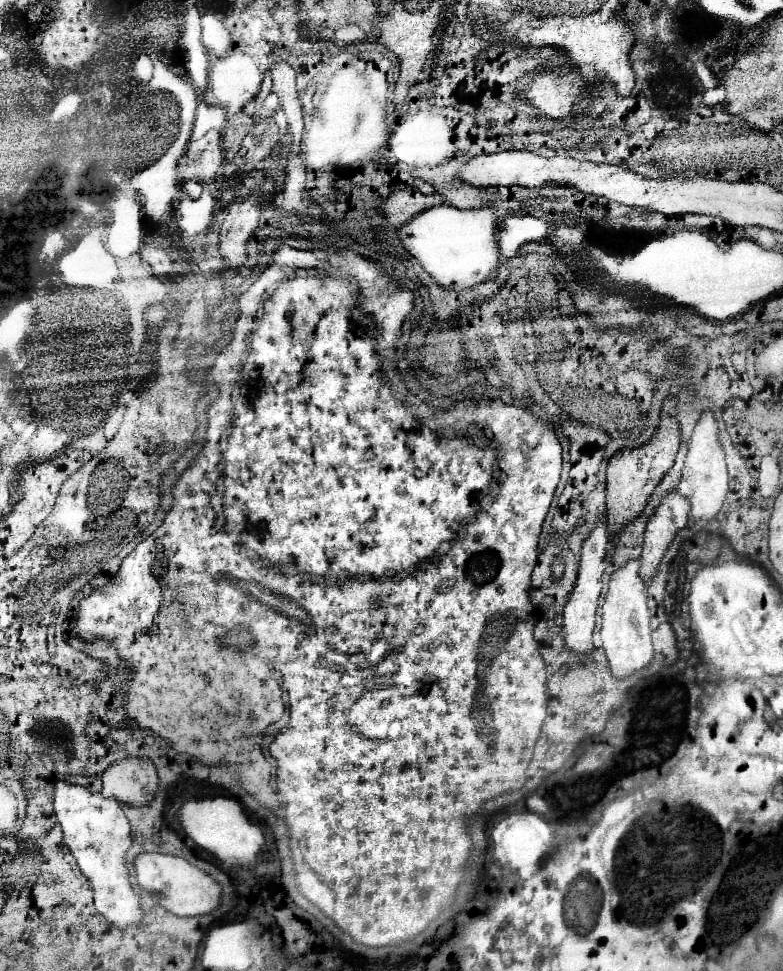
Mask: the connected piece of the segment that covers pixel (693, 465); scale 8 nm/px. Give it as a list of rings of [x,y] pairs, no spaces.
[[[712,411],[702,413],[694,433],[692,441],[688,445],[688,457],[686,457],[686,469],[682,471],[682,481],[678,485],[678,493],[690,501],[690,513],[688,517],[692,521],[710,521],[718,515],[726,501],[728,493],[728,471],[724,463],[724,451],[718,439],[718,423],[712,415]]]

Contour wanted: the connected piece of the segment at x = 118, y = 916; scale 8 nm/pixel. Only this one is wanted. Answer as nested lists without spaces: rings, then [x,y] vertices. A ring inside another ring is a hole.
[[[58,781],[54,795],[54,813],[64,829],[64,843],[76,857],[80,871],[88,877],[94,891],[94,905],[118,929],[140,925],[144,911],[138,891],[132,889],[126,865],[126,853],[132,845],[128,819],[118,801],[106,799],[100,793],[90,793],[86,787]]]

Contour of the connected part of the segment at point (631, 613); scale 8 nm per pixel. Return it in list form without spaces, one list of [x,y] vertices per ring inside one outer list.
[[[628,561],[622,569],[614,571],[610,589],[602,605],[602,645],[608,657],[610,671],[616,679],[626,679],[654,663],[654,647],[650,639],[650,615],[646,585],[638,573],[640,561]]]

